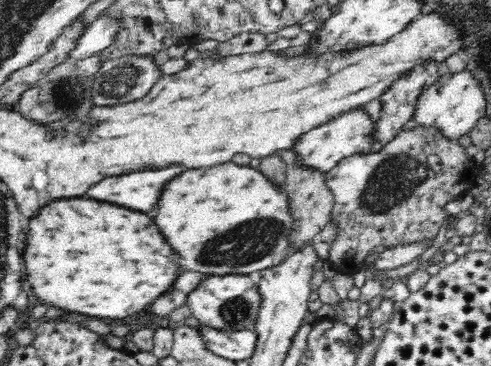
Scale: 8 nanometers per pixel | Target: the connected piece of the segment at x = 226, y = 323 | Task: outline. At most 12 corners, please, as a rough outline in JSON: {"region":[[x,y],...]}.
{"region":[[248,274],[209,276],[185,303],[202,327],[253,329],[263,296]]}

